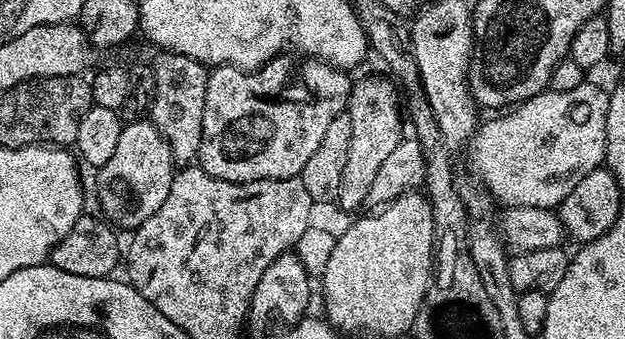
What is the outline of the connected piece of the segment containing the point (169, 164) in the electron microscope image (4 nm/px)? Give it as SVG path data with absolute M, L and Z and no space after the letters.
M130 121L123 126L120 141L112 152L111 159L96 171L98 203L103 211L101 214L113 220L119 228L136 229L144 221L148 221L148 217L152 217L152 213L156 213L156 209L164 205L164 197L168 197L168 189L172 189L176 174L172 149L168 149L166 138L153 123L138 122L140 121Z

